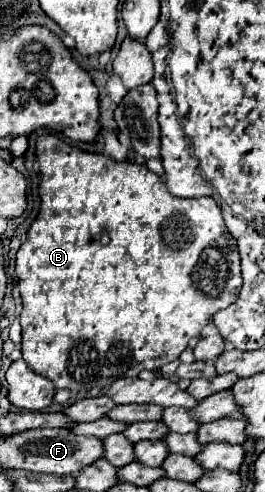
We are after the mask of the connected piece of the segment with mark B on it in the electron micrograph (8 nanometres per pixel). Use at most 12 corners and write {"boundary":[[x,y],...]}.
{"boundary":[[40,135],[22,355],[56,389],[180,357],[238,299],[212,197]]}

